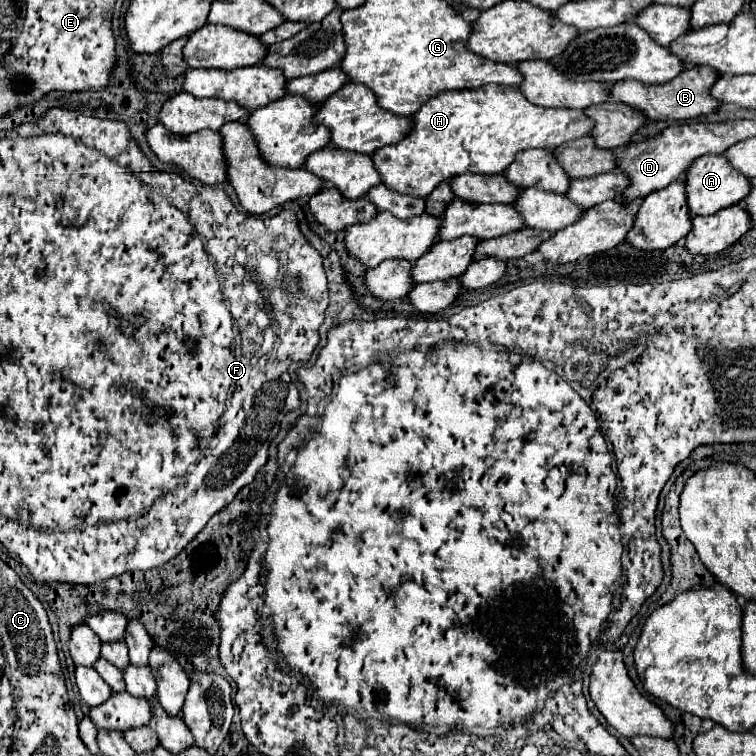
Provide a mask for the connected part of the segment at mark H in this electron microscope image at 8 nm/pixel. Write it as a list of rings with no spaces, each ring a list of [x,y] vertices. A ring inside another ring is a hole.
[[[484,85],[478,89],[456,89],[426,101],[412,115],[410,133],[394,145],[376,149],[372,161],[386,187],[402,195],[424,199],[438,183],[454,175],[502,173],[518,151],[532,147],[552,149],[584,137],[590,129],[592,121],[586,119],[582,111],[530,105],[516,87]]]

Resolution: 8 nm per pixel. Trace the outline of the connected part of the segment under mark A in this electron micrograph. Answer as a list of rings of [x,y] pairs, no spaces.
[[[702,155],[686,169],[686,199],[690,215],[712,215],[728,205],[736,205],[748,195],[750,181],[740,175],[722,155]]]

